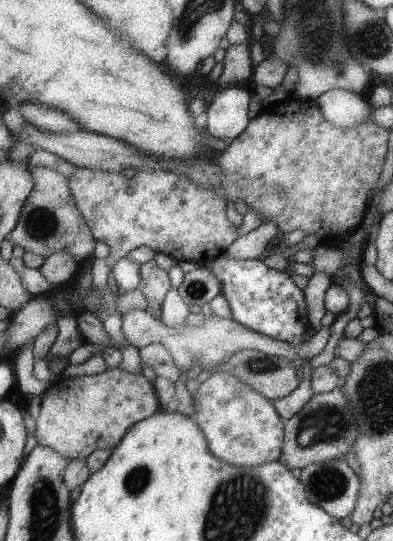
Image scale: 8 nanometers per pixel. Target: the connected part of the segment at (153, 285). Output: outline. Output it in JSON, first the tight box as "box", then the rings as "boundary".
{"box":[140,258,172,318],"boundary":[[[155,258],[146,262],[141,269],[142,283],[140,288],[149,299],[149,309],[157,318],[160,317],[161,303],[172,289],[170,277],[165,269],[160,268]]]}

